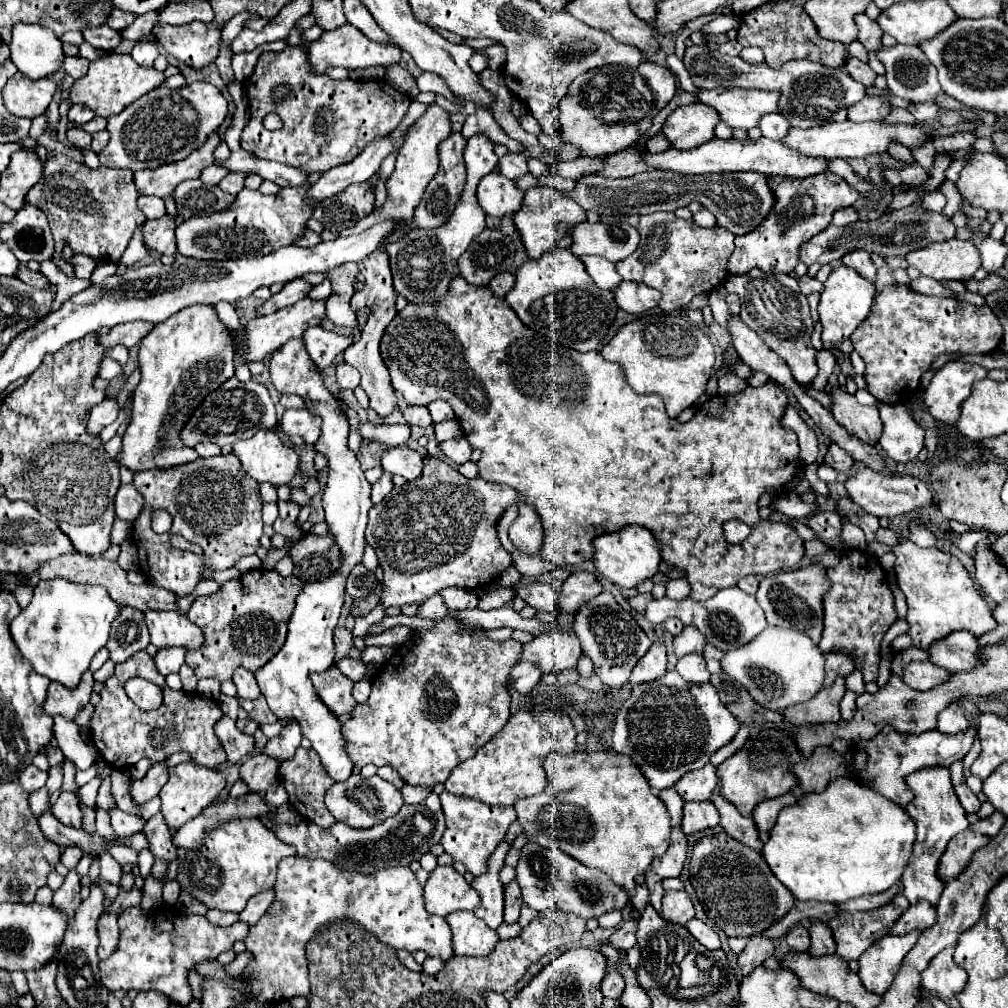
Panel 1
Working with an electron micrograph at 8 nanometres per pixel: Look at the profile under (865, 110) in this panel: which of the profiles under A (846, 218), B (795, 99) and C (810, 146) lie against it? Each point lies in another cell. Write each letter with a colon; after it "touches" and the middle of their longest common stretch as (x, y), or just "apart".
A: apart
B: touches (853, 104)
C: touches (863, 121)

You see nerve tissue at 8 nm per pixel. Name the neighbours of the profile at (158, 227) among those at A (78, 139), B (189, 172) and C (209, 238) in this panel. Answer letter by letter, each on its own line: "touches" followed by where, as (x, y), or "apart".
A: apart
B: apart
C: touches (175, 236)

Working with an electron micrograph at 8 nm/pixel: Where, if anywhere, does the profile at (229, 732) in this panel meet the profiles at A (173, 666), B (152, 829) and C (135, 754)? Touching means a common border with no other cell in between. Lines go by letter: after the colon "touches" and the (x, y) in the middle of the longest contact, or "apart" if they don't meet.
A: apart
B: apart
C: touches (219, 738)

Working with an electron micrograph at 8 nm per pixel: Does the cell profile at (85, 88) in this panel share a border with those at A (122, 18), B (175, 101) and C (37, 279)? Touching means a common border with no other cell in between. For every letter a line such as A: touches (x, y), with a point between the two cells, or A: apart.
A: apart
B: touches (133, 101)
C: apart

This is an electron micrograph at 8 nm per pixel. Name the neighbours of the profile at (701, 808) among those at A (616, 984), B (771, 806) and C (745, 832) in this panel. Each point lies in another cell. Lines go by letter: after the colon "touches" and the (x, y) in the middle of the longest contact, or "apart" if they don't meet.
A: apart
B: apart
C: touches (717, 811)

